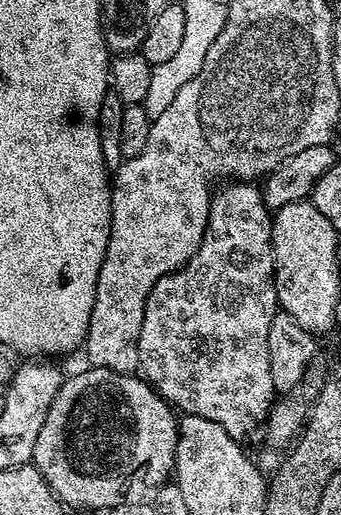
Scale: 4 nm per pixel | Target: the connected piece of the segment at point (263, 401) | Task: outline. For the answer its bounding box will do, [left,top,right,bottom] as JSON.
[138,179,280,443]

